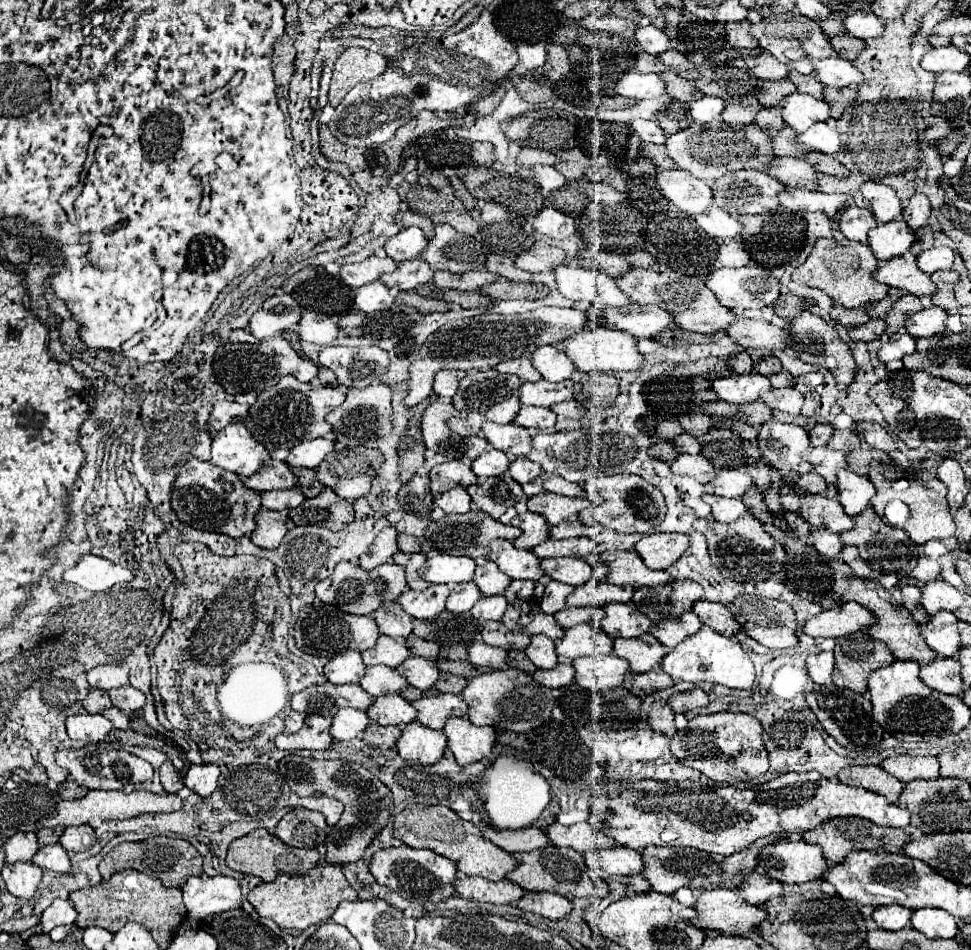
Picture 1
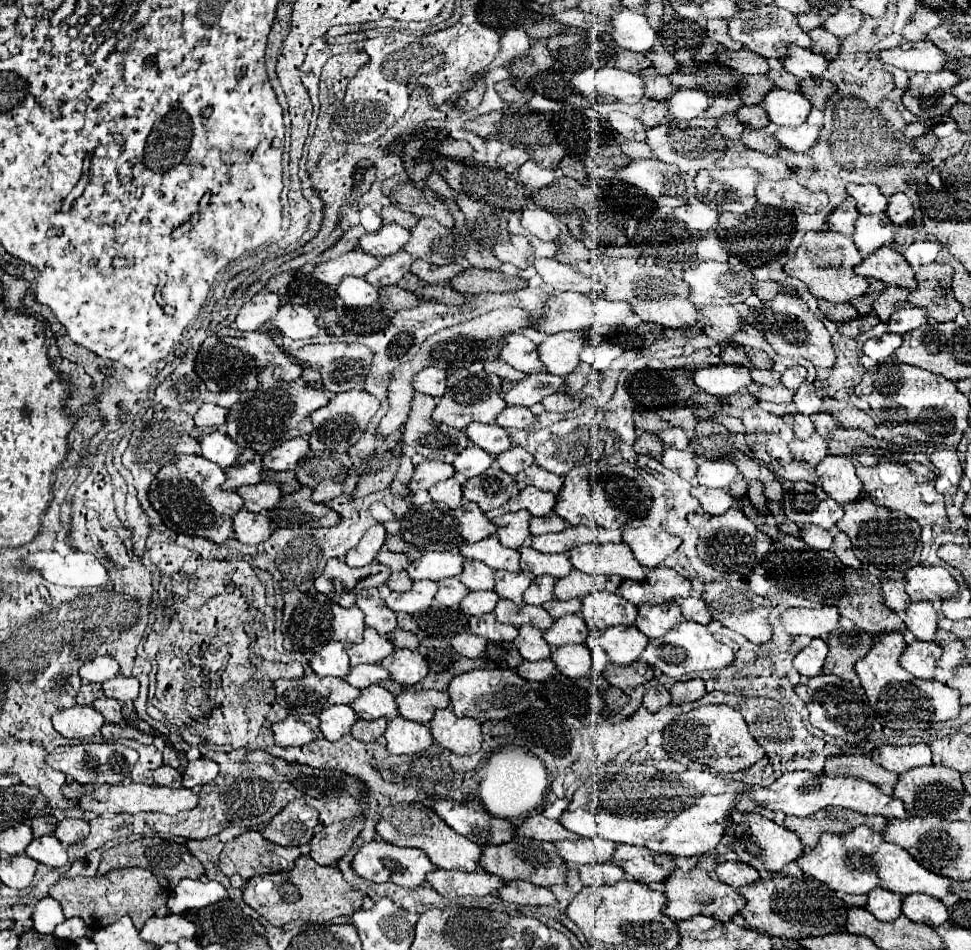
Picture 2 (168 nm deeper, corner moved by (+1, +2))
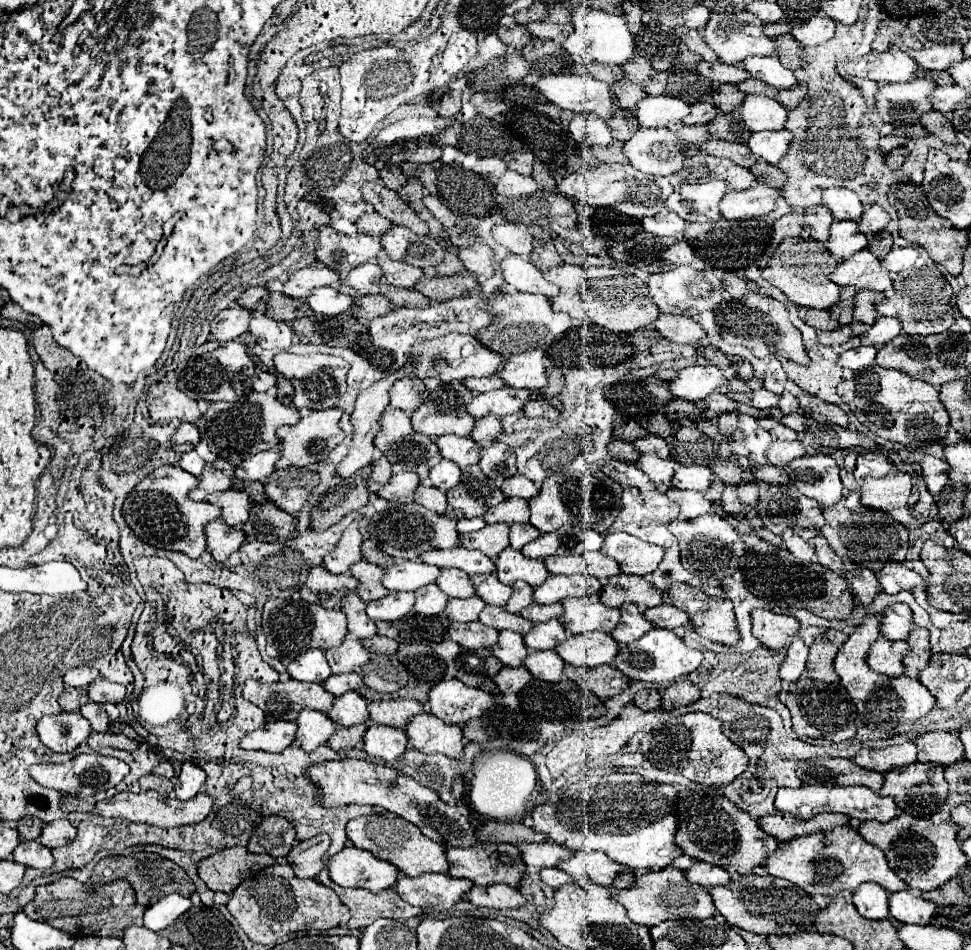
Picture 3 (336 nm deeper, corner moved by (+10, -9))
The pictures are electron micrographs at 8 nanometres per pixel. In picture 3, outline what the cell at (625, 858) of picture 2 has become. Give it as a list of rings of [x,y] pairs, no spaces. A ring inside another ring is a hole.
[[[576,852],[570,860],[562,862],[558,868],[574,876],[578,884],[586,884],[586,880],[596,882],[606,888],[632,888],[634,886],[634,872],[610,860],[604,852]]]

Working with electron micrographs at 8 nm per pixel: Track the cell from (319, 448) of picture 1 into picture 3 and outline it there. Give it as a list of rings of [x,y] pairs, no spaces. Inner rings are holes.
[[[268,450],[268,452],[258,452],[252,458],[244,460],[238,468],[236,468],[236,478],[242,480],[260,480],[266,482],[272,472],[276,470],[276,462],[280,460],[280,452],[276,450]]]

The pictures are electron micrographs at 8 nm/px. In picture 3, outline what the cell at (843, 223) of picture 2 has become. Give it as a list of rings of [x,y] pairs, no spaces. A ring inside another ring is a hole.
[[[814,206],[804,216],[804,228],[810,232],[812,238],[822,242],[826,242],[830,236],[830,224],[832,224],[832,216],[826,206]]]

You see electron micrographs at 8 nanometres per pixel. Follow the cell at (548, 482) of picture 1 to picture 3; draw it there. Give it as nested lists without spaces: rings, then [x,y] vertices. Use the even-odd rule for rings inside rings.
[[[516,474],[516,476],[508,478],[508,480],[504,480],[500,490],[504,492],[506,498],[518,496],[518,498],[526,498],[526,500],[538,496],[538,492],[540,492],[540,488],[534,482],[530,482],[526,476],[522,476],[522,474]]]

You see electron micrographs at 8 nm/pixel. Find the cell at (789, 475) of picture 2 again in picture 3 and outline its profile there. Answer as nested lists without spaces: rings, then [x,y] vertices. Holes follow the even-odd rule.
[[[763,466],[755,468],[755,477],[766,484],[788,484],[790,476],[784,472],[784,468],[778,466]]]

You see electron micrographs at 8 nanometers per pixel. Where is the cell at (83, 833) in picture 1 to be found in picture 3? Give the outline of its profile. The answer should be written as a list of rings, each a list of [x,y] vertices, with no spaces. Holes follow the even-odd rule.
[[[54,820],[50,824],[44,826],[42,834],[40,834],[40,844],[44,844],[46,848],[54,850],[58,846],[66,846],[76,838],[76,828],[68,822],[68,820]]]

